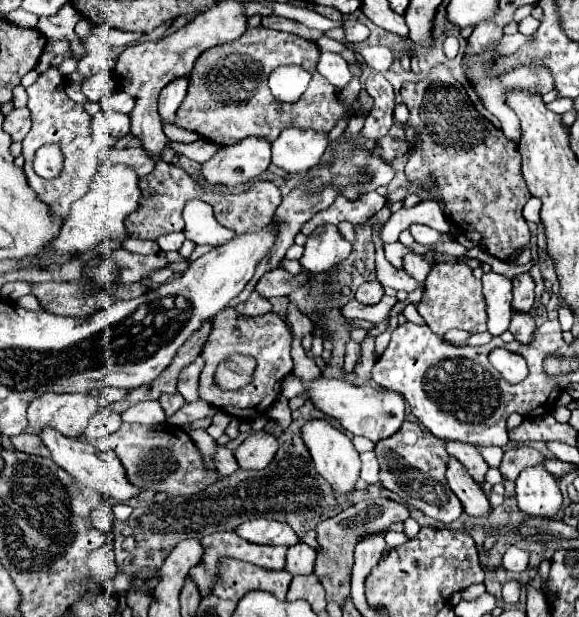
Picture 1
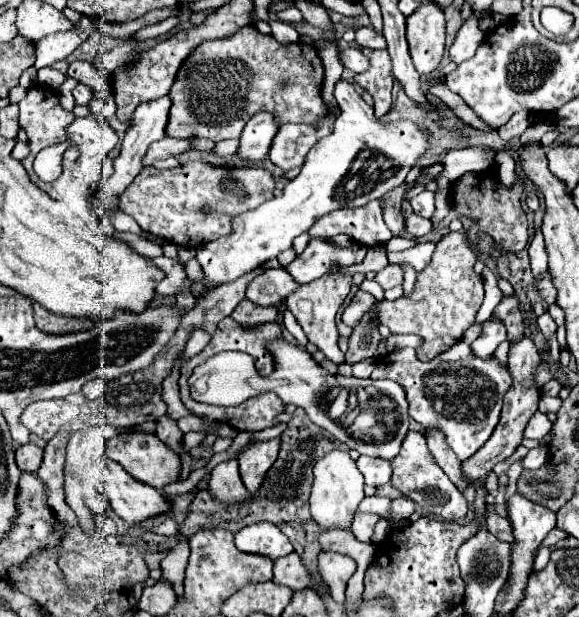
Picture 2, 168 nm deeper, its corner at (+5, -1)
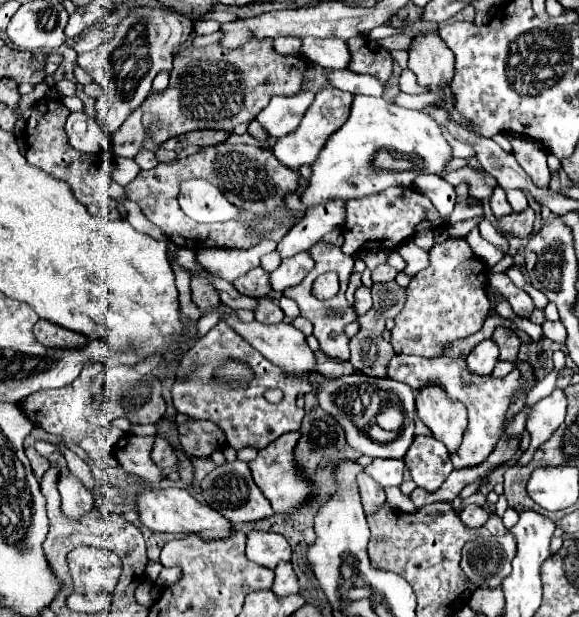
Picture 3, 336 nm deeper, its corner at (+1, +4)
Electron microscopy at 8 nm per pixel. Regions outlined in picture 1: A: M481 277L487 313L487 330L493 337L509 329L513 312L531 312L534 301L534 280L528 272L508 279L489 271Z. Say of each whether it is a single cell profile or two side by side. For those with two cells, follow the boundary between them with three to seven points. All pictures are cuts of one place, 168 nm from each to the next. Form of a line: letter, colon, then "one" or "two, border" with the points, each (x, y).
A: two, border (511, 279), (512, 297), (510, 305), (513, 311)

